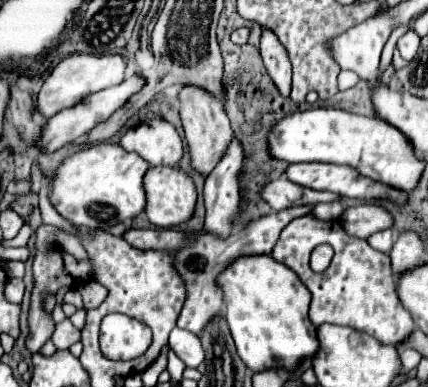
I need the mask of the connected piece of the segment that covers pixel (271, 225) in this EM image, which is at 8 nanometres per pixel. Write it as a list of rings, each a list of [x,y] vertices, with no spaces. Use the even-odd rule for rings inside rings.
[[[292,207],[286,211],[274,211],[266,217],[260,217],[256,221],[252,221],[248,227],[244,227],[238,233],[232,233],[228,239],[218,239],[218,237],[210,237],[208,233],[196,233],[196,235],[186,235],[184,231],[176,231],[176,229],[130,229],[124,233],[126,241],[130,241],[130,245],[134,245],[136,249],[168,249],[174,251],[174,269],[178,271],[178,275],[182,277],[184,285],[186,285],[186,301],[182,307],[182,313],[178,317],[178,327],[192,331],[194,335],[200,333],[200,329],[204,329],[206,321],[210,321],[210,317],[216,317],[222,311],[222,289],[216,283],[218,275],[230,267],[230,263],[238,257],[248,257],[248,255],[270,255],[282,229],[302,217],[308,215],[312,207]]]

